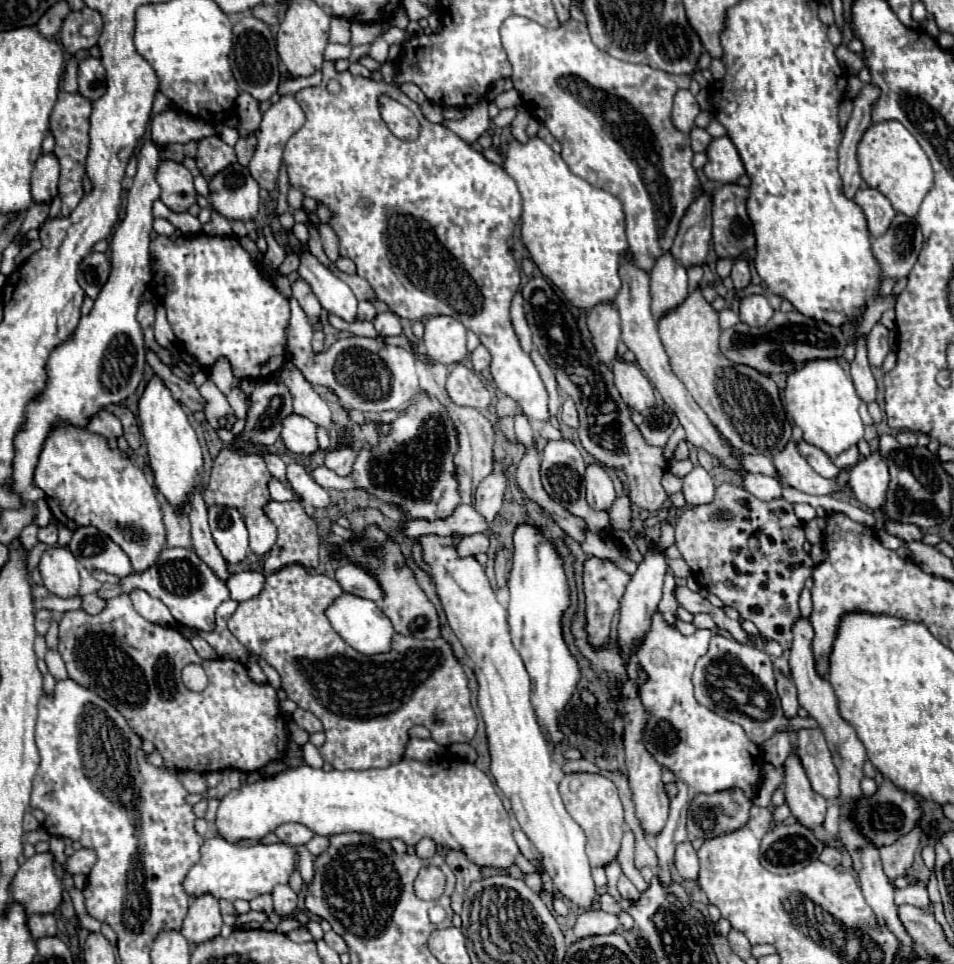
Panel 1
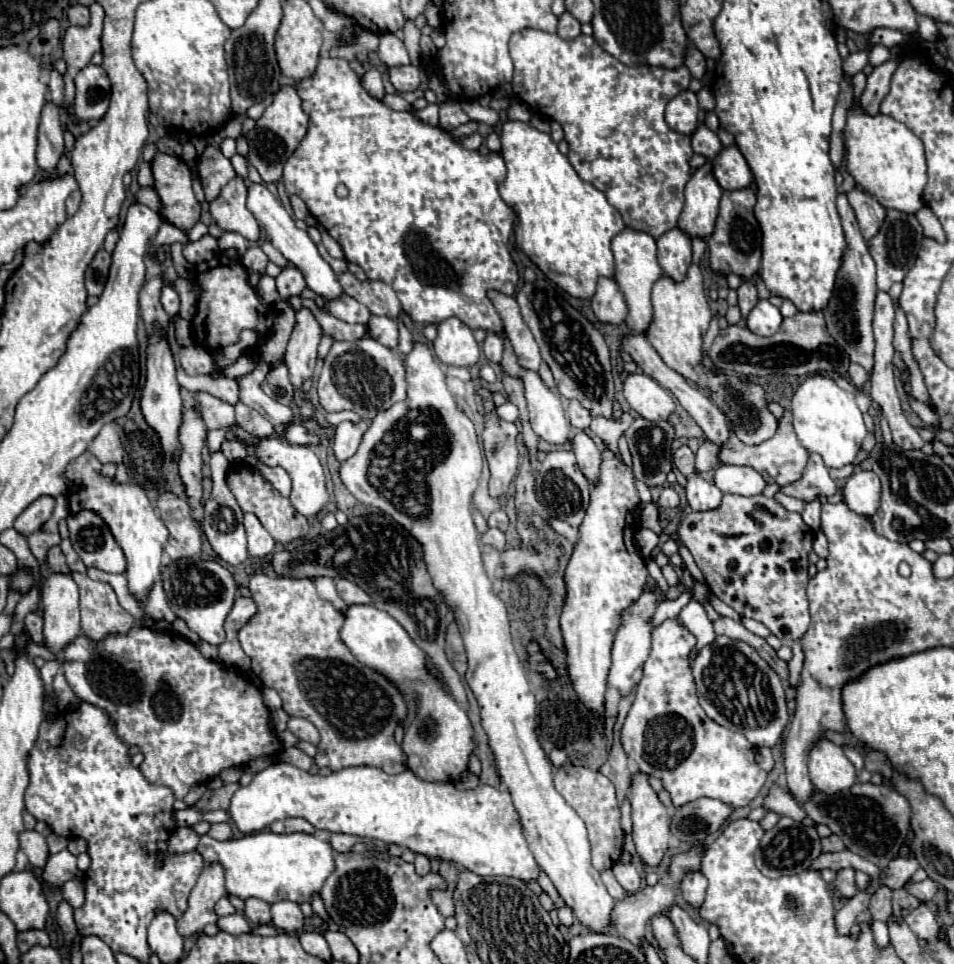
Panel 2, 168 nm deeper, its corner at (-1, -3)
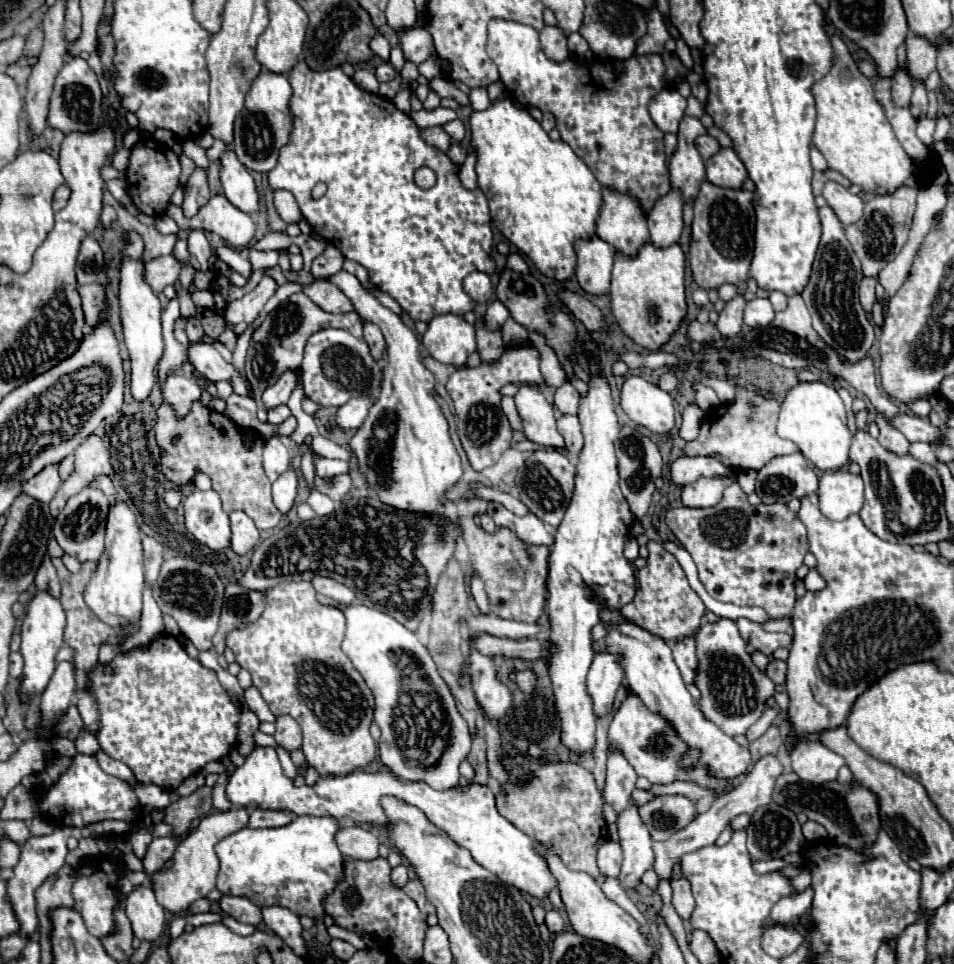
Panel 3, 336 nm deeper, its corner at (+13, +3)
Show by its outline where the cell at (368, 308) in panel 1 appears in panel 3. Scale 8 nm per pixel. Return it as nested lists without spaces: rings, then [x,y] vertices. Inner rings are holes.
[[[314,281],[304,287],[304,293],[324,311],[328,313],[348,313],[354,311],[350,299],[332,283],[332,281]]]

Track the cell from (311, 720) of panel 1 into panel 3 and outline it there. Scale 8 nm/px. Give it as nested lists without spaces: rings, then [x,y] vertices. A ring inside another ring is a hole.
[[[280,715],[276,721],[276,733],[274,733],[276,743],[292,753],[294,749],[300,749],[302,745],[302,731],[300,725],[290,717],[290,715]]]

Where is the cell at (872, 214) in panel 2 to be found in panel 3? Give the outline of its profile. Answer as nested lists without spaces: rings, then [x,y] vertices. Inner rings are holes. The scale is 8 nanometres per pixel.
[[[826,181],[822,195],[826,203],[832,207],[832,211],[836,213],[836,217],[842,221],[842,225],[852,225],[862,217],[862,209],[864,209],[862,197],[852,195],[836,181]]]

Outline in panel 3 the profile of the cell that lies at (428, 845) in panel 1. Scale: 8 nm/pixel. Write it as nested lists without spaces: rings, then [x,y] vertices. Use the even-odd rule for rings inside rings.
[[[398,865],[396,869],[392,869],[392,885],[394,887],[404,887],[408,881],[408,869],[404,865]]]

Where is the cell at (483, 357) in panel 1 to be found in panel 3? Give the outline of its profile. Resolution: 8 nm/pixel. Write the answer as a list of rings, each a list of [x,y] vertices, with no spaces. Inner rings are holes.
[[[494,299],[490,305],[488,305],[488,311],[484,315],[484,321],[486,321],[486,327],[488,329],[498,329],[504,325],[504,321],[510,319],[510,311],[506,309],[506,305],[498,299]]]

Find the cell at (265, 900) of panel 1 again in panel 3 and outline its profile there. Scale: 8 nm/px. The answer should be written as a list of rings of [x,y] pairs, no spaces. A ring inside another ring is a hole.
[[[224,895],[220,899],[220,907],[226,915],[234,917],[236,921],[240,923],[250,923],[250,925],[260,925],[262,921],[262,909],[252,903],[250,899],[246,897],[230,897],[230,895]]]

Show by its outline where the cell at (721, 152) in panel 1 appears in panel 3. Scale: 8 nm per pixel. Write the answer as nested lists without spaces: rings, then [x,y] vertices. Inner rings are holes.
[[[720,149],[712,159],[706,161],[706,179],[718,187],[740,189],[746,177],[748,171],[734,149]]]

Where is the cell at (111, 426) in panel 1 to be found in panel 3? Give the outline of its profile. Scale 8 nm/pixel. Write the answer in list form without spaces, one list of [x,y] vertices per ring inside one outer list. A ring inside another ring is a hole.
[[[90,435],[76,451],[76,467],[70,473],[70,477],[64,481],[64,485],[60,487],[60,491],[56,493],[56,497],[50,501],[50,513],[54,517],[60,515],[60,511],[64,509],[66,501],[80,493],[84,487],[88,487],[96,477],[100,475],[110,475],[112,465],[110,465],[110,455],[108,449],[104,445],[104,441],[96,435]]]

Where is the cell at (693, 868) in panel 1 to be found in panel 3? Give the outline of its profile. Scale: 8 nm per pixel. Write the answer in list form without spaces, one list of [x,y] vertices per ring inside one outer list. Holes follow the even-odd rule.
[[[686,879],[680,881],[672,881],[672,889],[674,889],[674,907],[678,911],[678,915],[682,919],[690,919],[692,911],[694,911],[694,897],[690,891],[690,883]]]

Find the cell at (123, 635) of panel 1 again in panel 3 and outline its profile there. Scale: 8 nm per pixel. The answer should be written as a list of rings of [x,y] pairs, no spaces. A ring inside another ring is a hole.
[[[162,633],[152,645],[132,651],[128,655],[118,653],[110,663],[110,671],[96,667],[90,683],[92,695],[100,703],[100,729],[96,739],[100,749],[112,759],[126,763],[138,783],[152,783],[162,789],[176,789],[186,777],[204,769],[210,761],[220,761],[236,745],[240,709],[230,701],[222,689],[216,673],[204,667],[198,659],[190,657],[176,637]]]

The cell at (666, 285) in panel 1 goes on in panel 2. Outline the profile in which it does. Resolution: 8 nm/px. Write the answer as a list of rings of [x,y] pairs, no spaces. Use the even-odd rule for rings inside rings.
[[[676,227],[664,233],[656,243],[658,243],[658,263],[662,267],[662,275],[676,283],[684,281],[688,267],[692,263],[690,239]]]

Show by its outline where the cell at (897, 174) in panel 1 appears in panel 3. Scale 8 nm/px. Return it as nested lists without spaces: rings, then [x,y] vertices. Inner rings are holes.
[[[838,35],[832,37],[832,49],[832,69],[812,85],[818,111],[812,143],[824,155],[830,169],[842,173],[866,193],[894,193],[912,175],[912,159],[902,149],[882,105],[874,97],[872,81],[860,73],[858,63]]]

